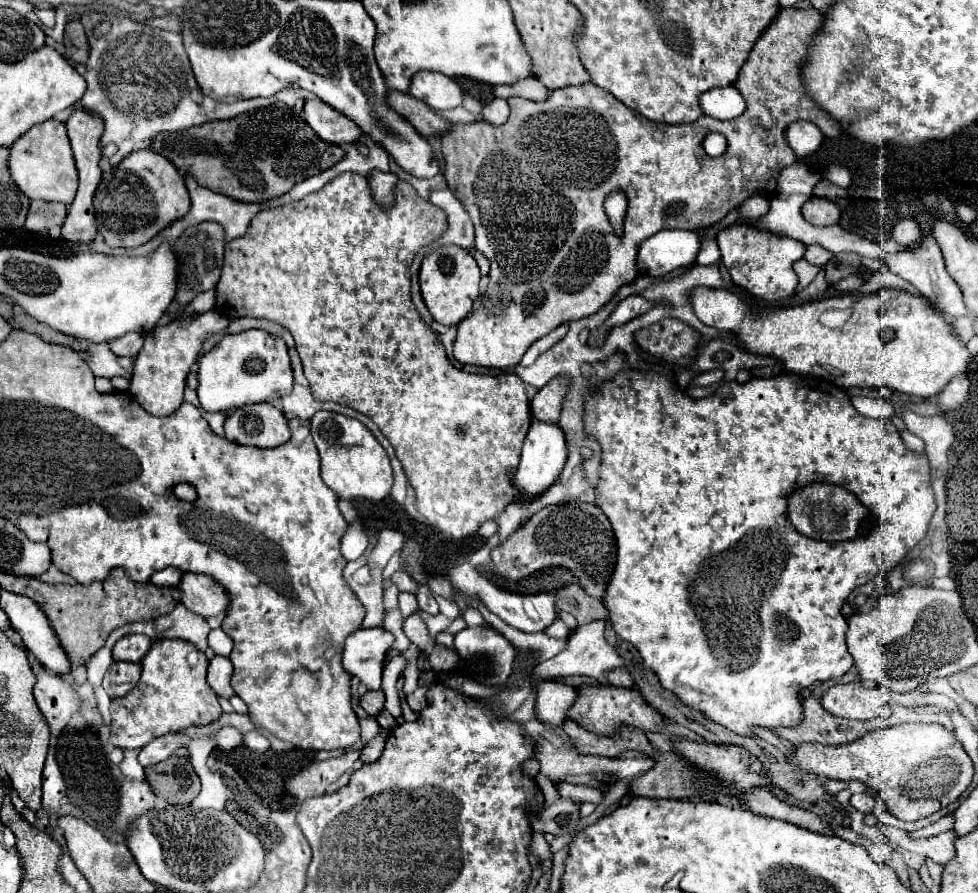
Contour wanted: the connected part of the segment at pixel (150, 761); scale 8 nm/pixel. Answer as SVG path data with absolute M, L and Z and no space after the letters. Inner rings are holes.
M176 733L176 735L164 735L152 743L148 743L148 749L144 747L142 753L138 755L138 761L142 767L148 767L148 765L156 765L160 761L164 761L168 755L172 755L174 749L178 747L184 747L188 743L186 735L182 733Z

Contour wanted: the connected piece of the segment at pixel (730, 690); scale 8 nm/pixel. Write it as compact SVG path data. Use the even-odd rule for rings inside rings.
M624 371L620 375L616 375L614 381L610 383L604 383L600 387L600 391L592 397L588 397L588 405L586 405L586 415L584 415L584 423L586 423L586 431L590 435L594 435L600 445L602 445L602 467L600 467L600 479L598 479L598 485L596 485L596 493L598 493L598 507L604 511L604 515L610 519L612 523L612 529L614 529L614 535L616 535L616 543L618 543L618 557L616 557L616 571L610 579L610 585L606 589L606 597L604 597L604 605L606 609L610 611L610 621L612 621L612 627L614 631L618 633L618 637L630 641L642 655L644 659L644 665L648 665L650 669L656 671L662 687L674 691L682 703L694 707L694 709L700 709L708 719L724 725L726 729L734 731L734 733L740 733L740 735L754 735L754 727L756 725L762 725L762 727L792 727L792 725L798 725L802 721L802 703L800 703L800 697L798 697L798 691L800 689L806 689L808 685L812 685L814 681L824 681L824 679L838 679L842 677L850 667L852 667L852 655L848 653L846 649L846 629L848 629L848 623L846 619L842 617L840 609L846 601L846 597L860 585L872 581L878 573L884 573L884 571L892 571L904 557L906 553L926 535L928 531L928 523L930 523L930 517L934 515L936 511L936 503L934 503L934 493L932 493L932 487L930 487L930 467L928 467L928 459L924 455L918 455L918 453L912 453L904 447L902 439L900 439L900 433L898 429L894 427L894 423L890 419L870 419L870 417L864 417L860 415L852 403L850 403L850 397L846 395L844 389L838 389L838 387L832 387L828 385L826 381L820 381L820 379L814 379L814 377L800 377L800 375L792 375L792 373L780 373L780 375L774 375L774 377L758 377L758 379L750 379L746 383L738 383L738 381L730 381L730 383L722 383L712 395L704 397L704 399L690 399L688 395L684 395L682 391L674 389L674 385L670 383L668 377L664 375L656 375L652 371L644 373L644 371ZM816 475L820 481L828 481L830 485L844 485L846 489L852 489L852 493L856 493L856 497L860 497L860 503L864 507L868 507L871 514L877 519L878 524L874 527L868 535L862 537L856 537L850 541L841 541L831 543L828 541L816 541L816 539L810 539L810 537L802 537L796 529L792 529L792 523L788 521L786 513L788 513L788 497L792 495L794 489L798 487L804 487L804 485L812 485L816 483Z

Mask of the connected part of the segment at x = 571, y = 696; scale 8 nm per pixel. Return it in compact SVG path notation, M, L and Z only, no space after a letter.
M556 681L536 683L536 701L538 701L536 717L550 725L562 725L576 697L576 689L566 683L556 683Z

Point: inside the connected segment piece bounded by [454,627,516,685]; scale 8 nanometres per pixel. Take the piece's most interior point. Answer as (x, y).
(473, 641)

